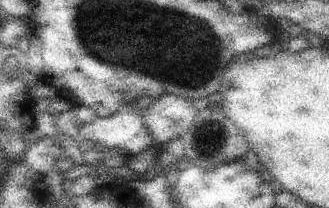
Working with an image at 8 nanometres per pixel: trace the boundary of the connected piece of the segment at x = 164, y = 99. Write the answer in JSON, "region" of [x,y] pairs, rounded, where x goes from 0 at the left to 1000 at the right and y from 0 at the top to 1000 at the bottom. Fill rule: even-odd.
{"region":[[[502,452],[441,519],[441,596],[453,644],[471,663],[471,702],[489,702],[508,673],[556,663],[599,558],[581,490],[587,481],[538,452]]]}

